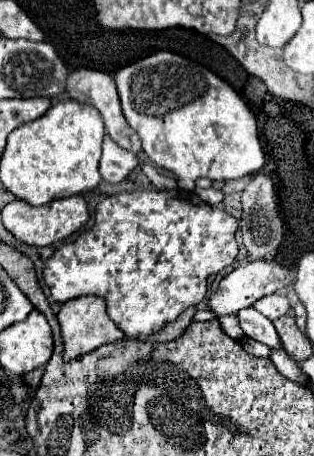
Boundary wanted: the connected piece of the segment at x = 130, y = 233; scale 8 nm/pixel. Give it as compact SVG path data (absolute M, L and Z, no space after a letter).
M140 190L122 192L104 198L96 206L94 226L80 234L76 242L56 250L44 266L44 282L56 302L68 302L78 296L100 296L106 302L108 316L126 338L150 336L174 322L186 308L204 300L210 274L230 266L238 254L238 222L218 206L202 202L186 190Z

